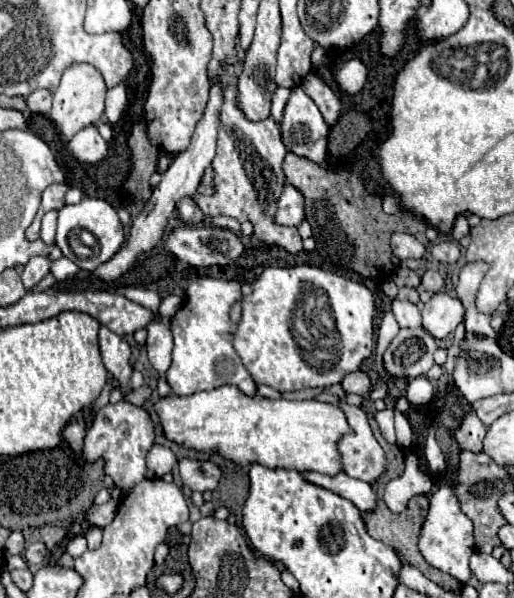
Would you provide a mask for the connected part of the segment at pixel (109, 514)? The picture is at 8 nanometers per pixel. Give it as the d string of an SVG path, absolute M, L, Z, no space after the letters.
M110 500L102 506L96 506L96 508L90 508L86 512L86 520L98 528L104 528L112 522L112 518L116 516L116 510L118 510L118 502L116 500Z

